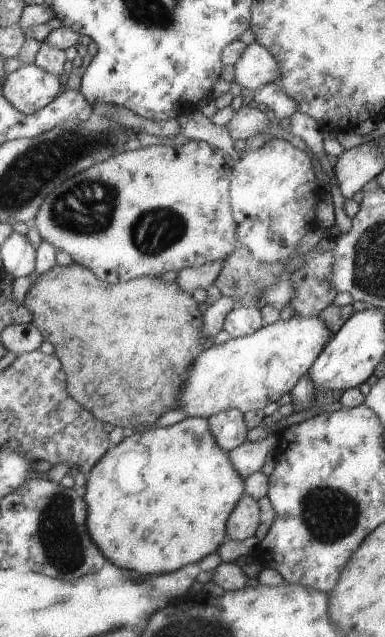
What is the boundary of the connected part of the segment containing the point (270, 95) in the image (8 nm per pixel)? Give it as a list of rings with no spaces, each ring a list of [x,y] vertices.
[[[276,81],[264,84],[255,92],[257,104],[265,104],[270,110],[270,116],[280,119],[282,123],[297,111],[297,102],[287,96]]]

